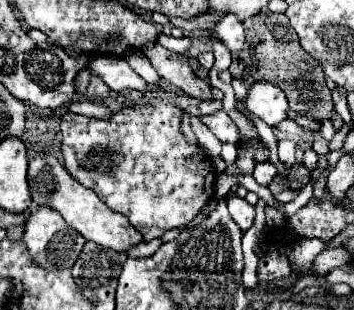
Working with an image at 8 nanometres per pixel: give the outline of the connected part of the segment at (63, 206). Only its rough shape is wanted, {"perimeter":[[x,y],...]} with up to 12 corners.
{"perimeter":[[31,159],[33,203],[87,241],[127,253],[143,235],[59,159]]}

